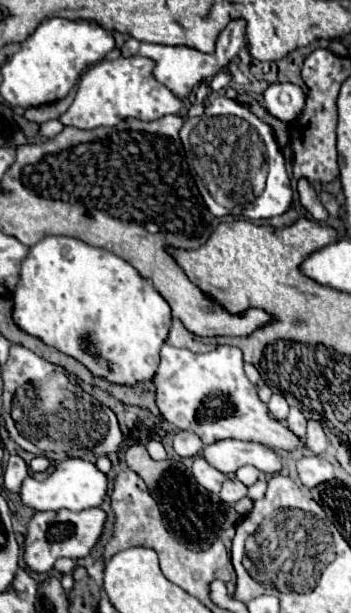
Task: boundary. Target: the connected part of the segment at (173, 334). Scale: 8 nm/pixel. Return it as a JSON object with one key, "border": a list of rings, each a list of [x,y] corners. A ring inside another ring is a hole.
{"border":[[[173,321],[167,343],[171,343],[173,347],[185,347],[195,353],[205,353],[215,347],[215,341],[195,341],[195,335],[189,333],[181,321]]]}

